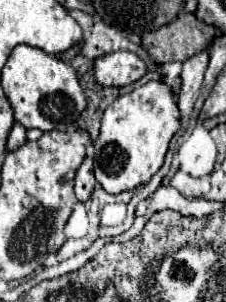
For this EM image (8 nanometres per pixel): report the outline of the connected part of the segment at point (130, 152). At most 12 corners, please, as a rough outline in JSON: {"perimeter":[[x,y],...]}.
{"perimeter":[[174,93],[118,97],[94,141],[106,193],[150,181],[180,129]]}

